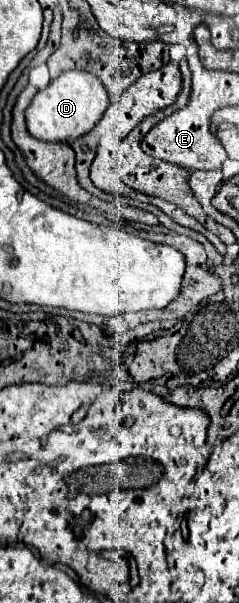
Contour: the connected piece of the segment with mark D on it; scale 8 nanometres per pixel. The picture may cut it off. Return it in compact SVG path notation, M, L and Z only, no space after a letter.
M83 70L63 72L59 78L35 94L29 108L25 110L27 132L43 142L67 142L87 134L101 118L109 104L105 86L97 76Z

